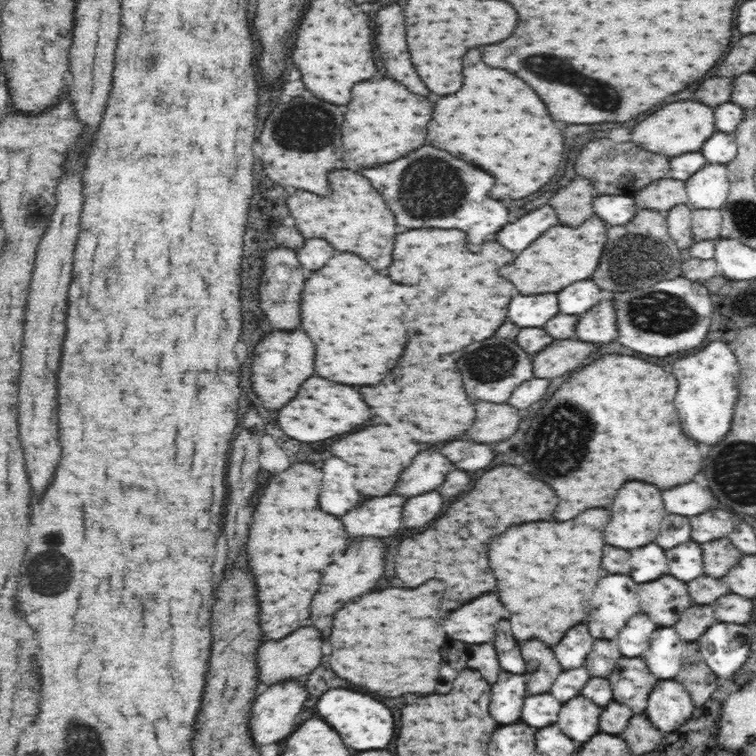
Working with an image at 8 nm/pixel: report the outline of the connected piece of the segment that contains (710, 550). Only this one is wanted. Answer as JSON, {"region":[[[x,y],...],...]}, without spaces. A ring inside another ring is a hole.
{"region":[[[726,536],[700,544],[704,572],[712,578],[722,578],[730,568],[742,560],[744,553]]]}

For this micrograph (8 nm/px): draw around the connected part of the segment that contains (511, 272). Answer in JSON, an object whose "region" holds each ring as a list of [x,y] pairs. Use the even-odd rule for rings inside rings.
{"region":[[[588,218],[578,228],[554,226],[546,234],[542,234],[542,238],[534,240],[520,256],[516,256],[514,264],[502,266],[502,278],[510,280],[518,288],[518,292],[526,296],[560,292],[572,282],[586,280],[596,270],[598,260],[604,252],[606,229],[607,225],[599,218]]]}

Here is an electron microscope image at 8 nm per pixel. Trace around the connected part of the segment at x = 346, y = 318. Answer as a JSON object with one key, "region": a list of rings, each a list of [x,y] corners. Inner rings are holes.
{"region":[[[336,254],[318,272],[312,272],[304,292],[302,324],[304,332],[316,344],[316,374],[332,382],[350,386],[378,384],[402,356],[406,338],[402,326],[384,328],[366,318],[366,312],[376,302],[400,302],[410,288],[394,286],[386,276],[374,272],[356,254]],[[380,326],[380,328],[378,328]]]}

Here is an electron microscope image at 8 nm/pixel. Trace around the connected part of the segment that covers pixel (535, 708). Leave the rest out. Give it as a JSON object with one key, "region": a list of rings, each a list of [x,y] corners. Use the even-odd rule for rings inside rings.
{"region":[[[528,694],[522,708],[522,721],[538,729],[554,724],[560,706],[562,704],[552,694]]]}

